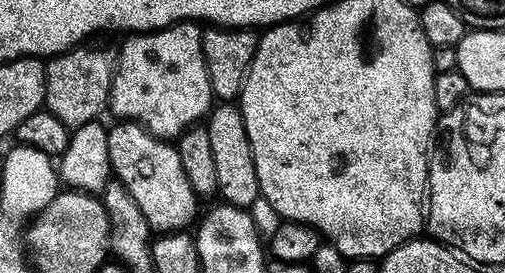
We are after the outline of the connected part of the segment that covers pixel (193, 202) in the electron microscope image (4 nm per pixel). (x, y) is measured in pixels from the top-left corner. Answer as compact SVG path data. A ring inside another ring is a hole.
M118 119L113 123L114 126L111 124L107 128L111 174L120 183L124 183L124 187L128 187L128 195L136 199L136 207L144 211L144 219L148 219L155 234L173 235L185 230L186 224L199 216L200 198L192 191L188 175L184 175L177 148L169 140L149 133L135 121Z

